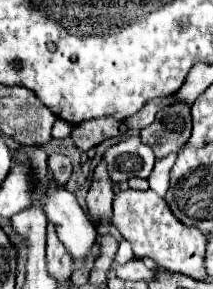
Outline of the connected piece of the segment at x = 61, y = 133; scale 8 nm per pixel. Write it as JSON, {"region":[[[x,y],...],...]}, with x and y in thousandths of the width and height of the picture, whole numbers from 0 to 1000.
{"region":[[[263,412],[254,446],[244,446],[244,474],[254,481],[310,481],[310,474],[329,474],[329,453],[338,453],[329,426],[300,426],[291,412]]]}

